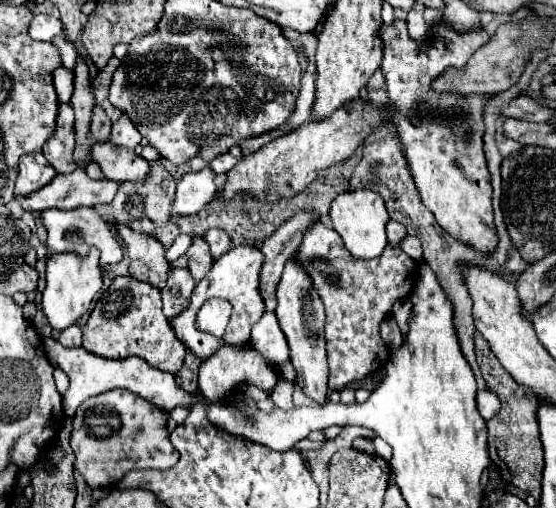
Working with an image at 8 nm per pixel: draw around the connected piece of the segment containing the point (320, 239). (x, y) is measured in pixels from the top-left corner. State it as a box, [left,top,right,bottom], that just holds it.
[294,220,418,390]

